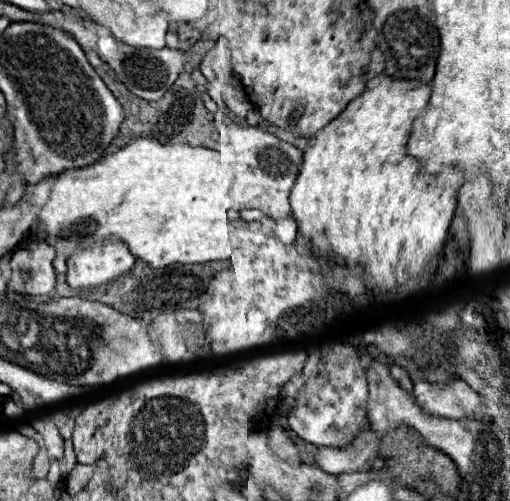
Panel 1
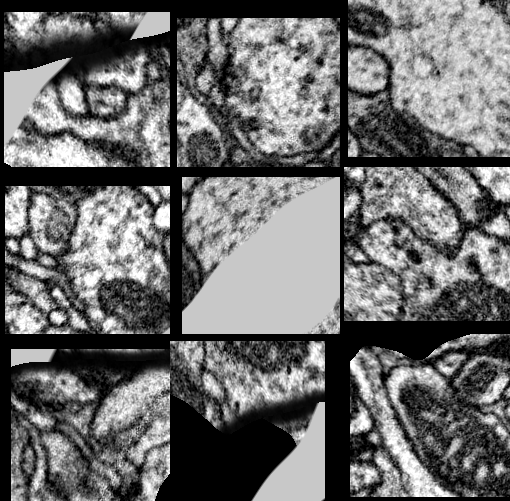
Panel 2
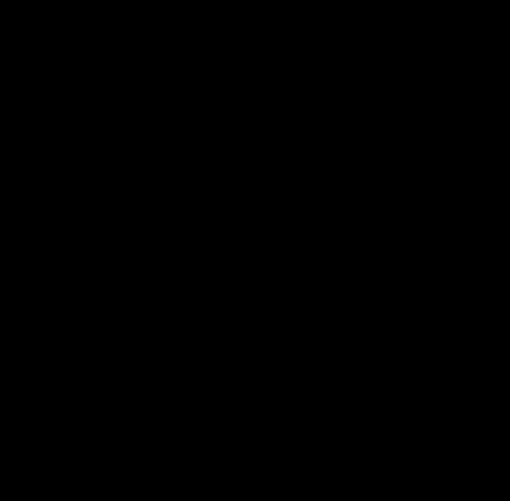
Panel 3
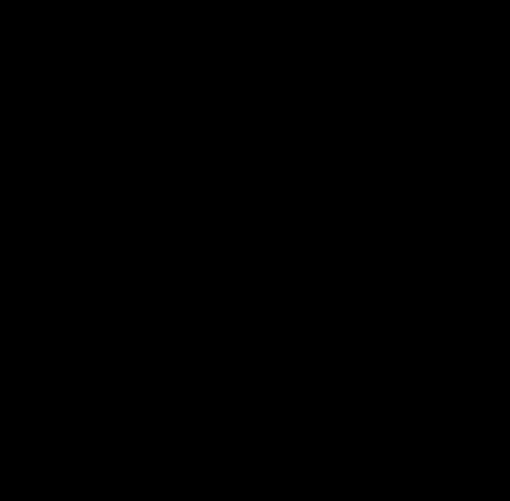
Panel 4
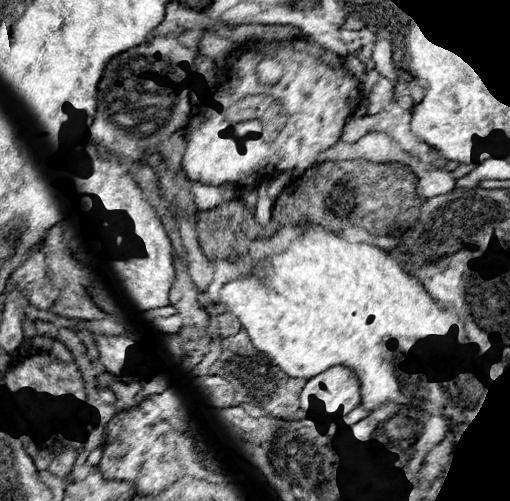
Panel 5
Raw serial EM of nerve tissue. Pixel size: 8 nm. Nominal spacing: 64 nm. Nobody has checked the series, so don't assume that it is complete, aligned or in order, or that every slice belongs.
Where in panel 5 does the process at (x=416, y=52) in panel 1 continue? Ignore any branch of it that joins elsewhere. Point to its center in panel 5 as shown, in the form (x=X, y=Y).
(x=142, y=101)

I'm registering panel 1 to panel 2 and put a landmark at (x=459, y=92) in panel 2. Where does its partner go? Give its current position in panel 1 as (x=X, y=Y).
(x=198, y=218)

